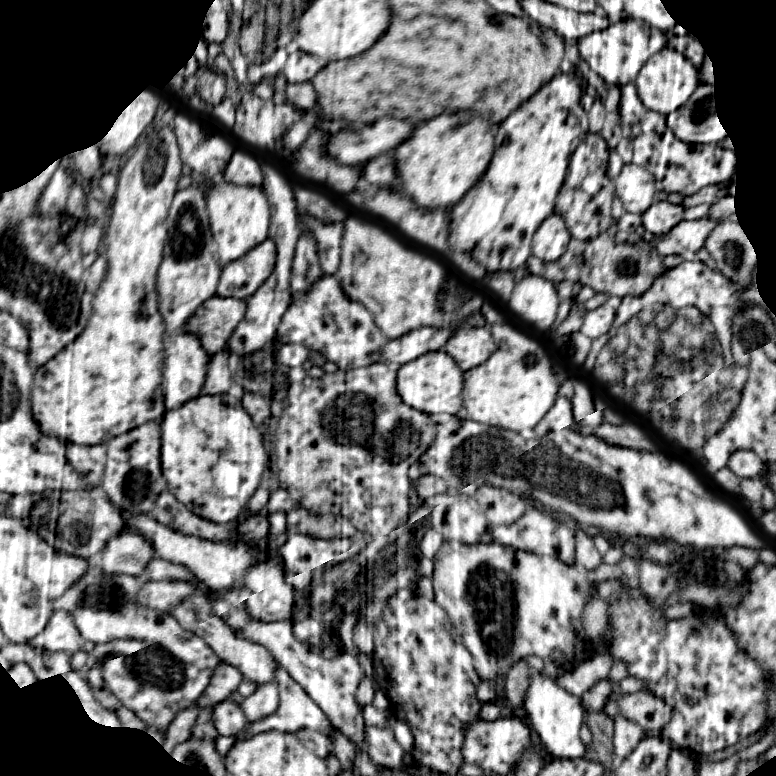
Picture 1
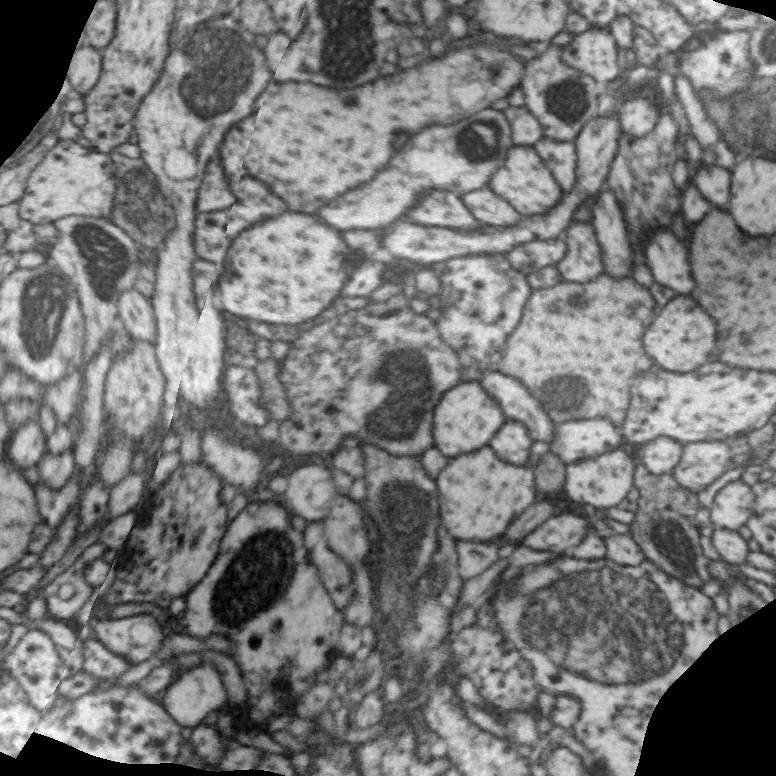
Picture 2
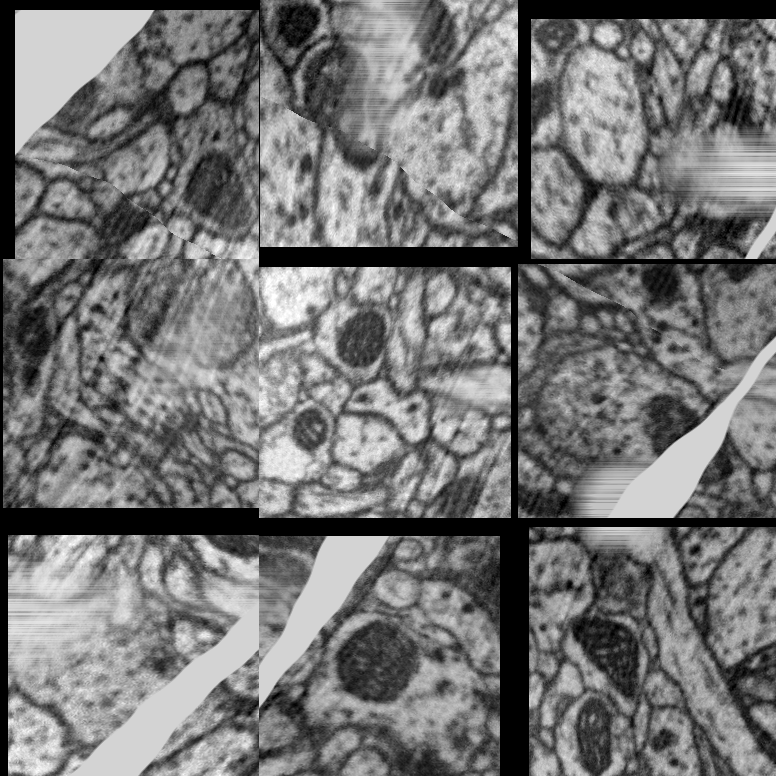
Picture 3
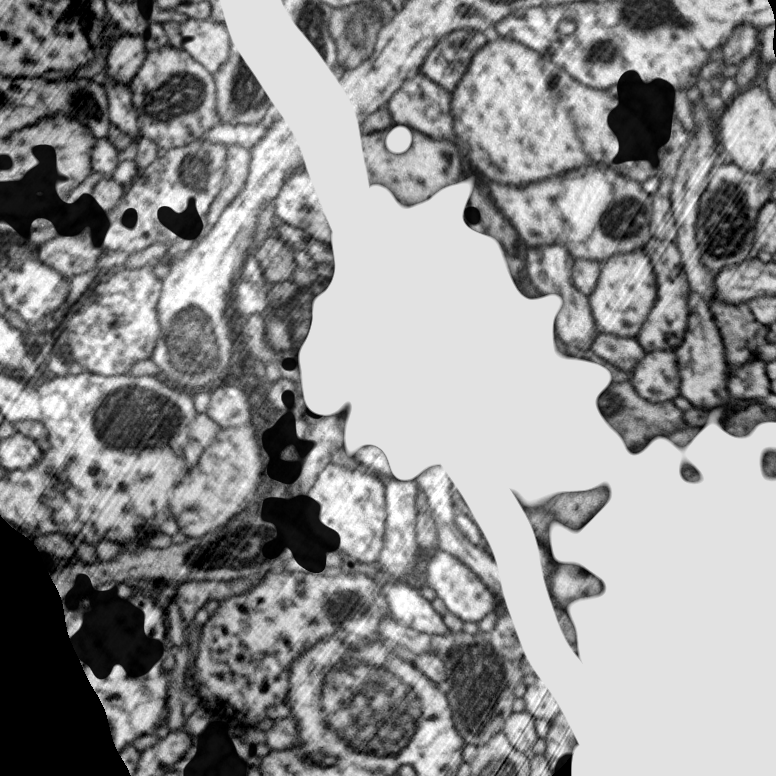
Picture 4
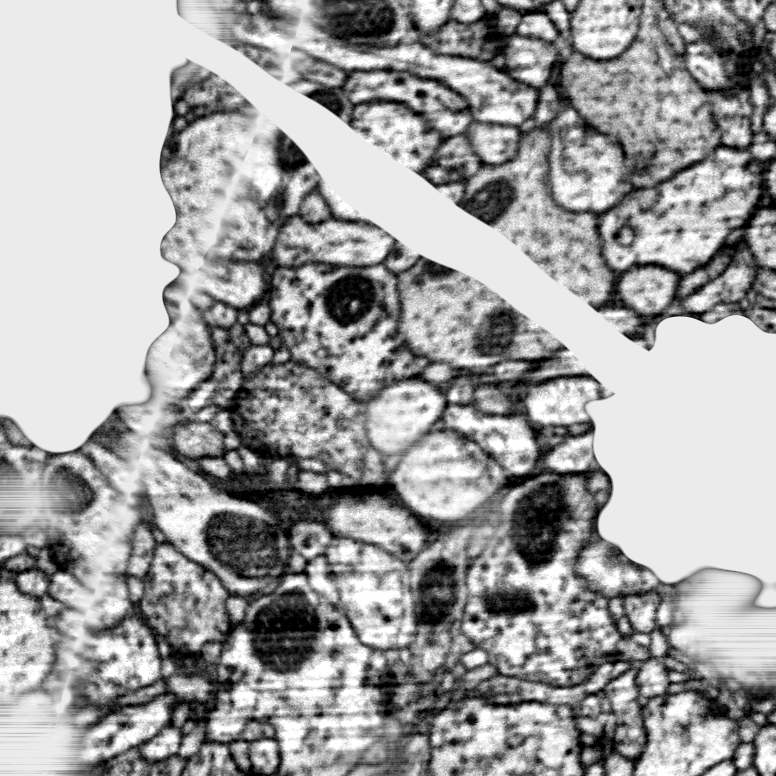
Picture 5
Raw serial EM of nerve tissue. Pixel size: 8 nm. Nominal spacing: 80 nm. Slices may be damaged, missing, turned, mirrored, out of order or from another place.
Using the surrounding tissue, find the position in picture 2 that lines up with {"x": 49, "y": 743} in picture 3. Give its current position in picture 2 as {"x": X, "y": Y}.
{"x": 696, "y": 348}

